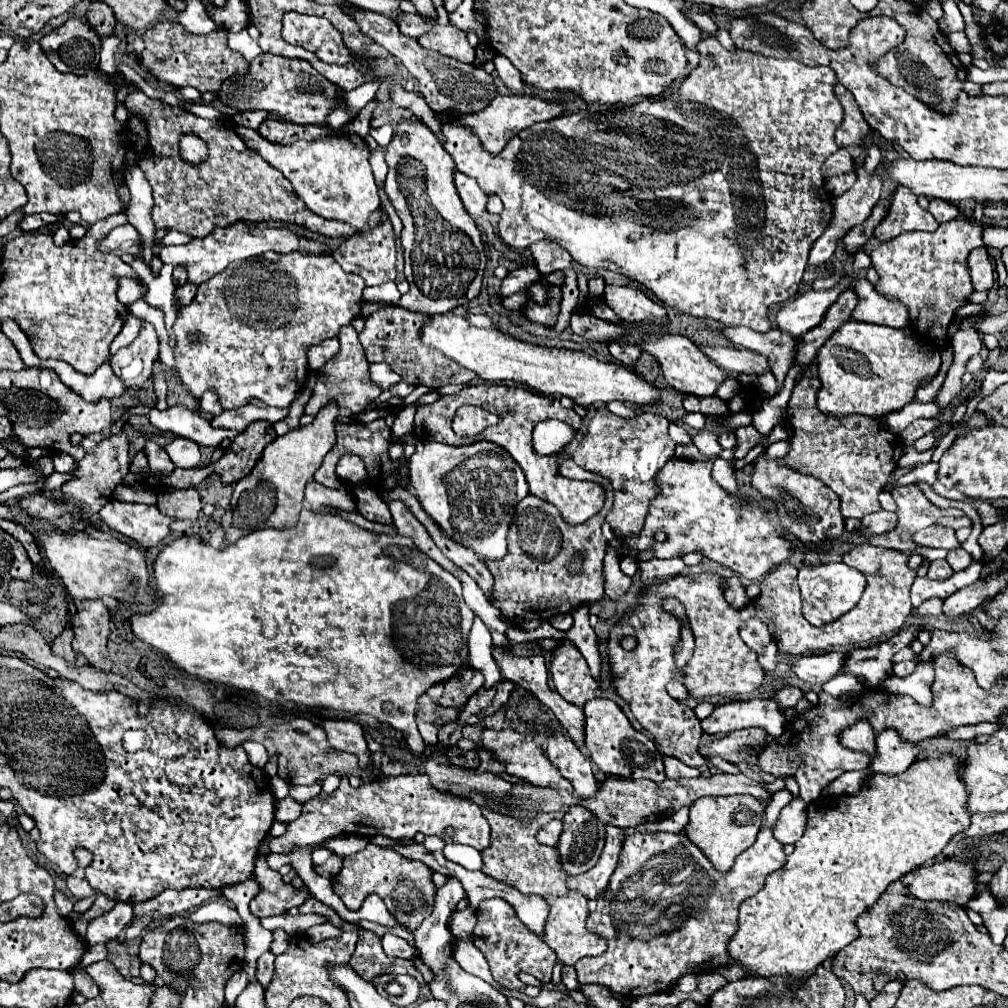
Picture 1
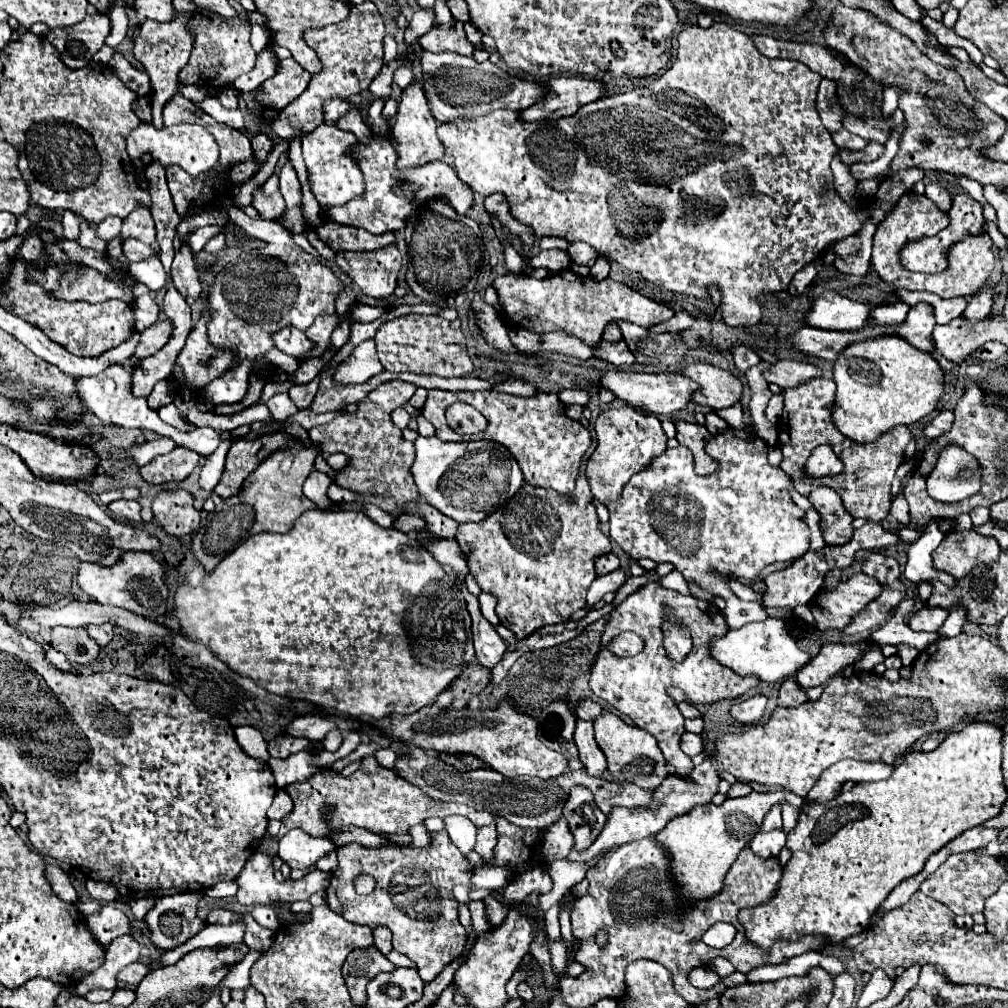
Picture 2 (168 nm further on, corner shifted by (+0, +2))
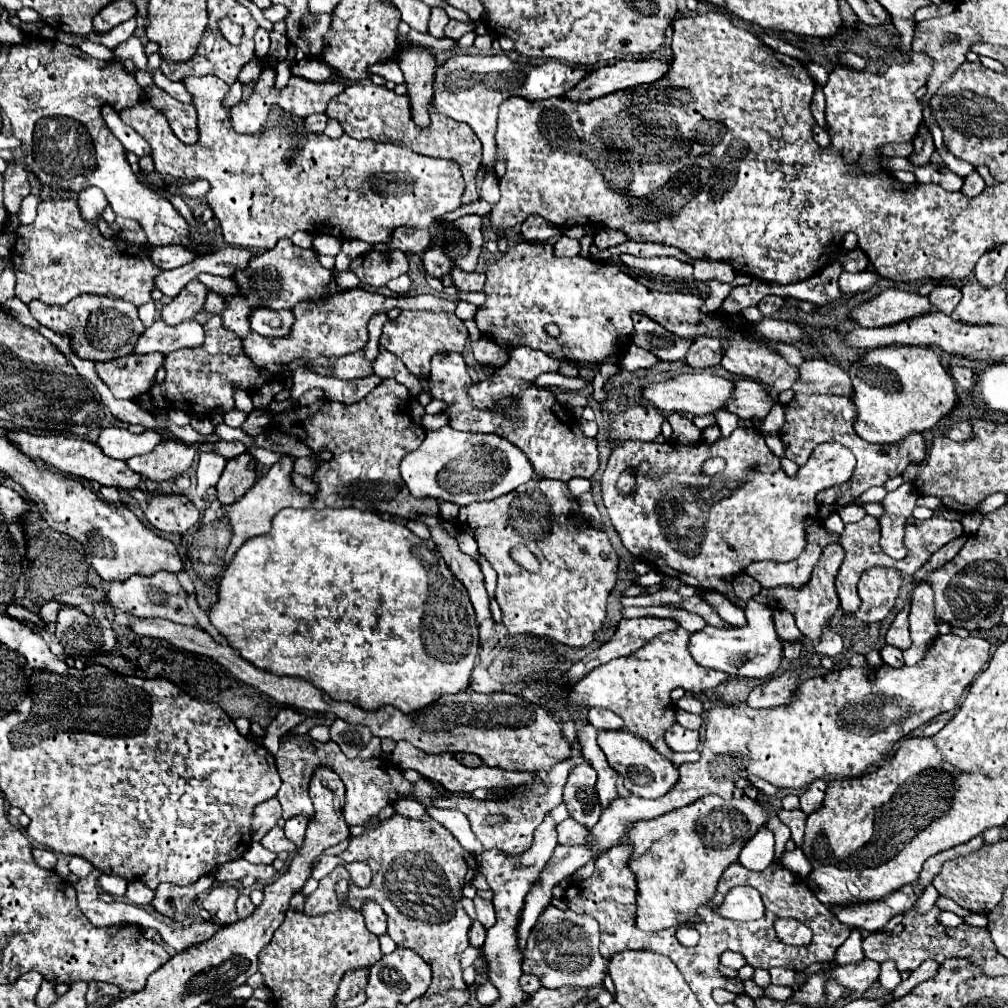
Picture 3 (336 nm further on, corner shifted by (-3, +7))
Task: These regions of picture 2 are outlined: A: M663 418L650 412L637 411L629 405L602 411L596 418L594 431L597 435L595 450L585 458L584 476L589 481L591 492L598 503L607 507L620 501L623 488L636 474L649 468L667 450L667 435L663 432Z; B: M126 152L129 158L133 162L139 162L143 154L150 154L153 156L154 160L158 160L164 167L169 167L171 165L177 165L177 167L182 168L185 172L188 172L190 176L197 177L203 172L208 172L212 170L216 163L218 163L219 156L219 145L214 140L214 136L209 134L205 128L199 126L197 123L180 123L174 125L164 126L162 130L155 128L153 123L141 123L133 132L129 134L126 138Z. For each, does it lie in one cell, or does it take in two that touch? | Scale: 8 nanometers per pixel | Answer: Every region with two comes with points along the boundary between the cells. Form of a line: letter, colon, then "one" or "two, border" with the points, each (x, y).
A: one
B: one

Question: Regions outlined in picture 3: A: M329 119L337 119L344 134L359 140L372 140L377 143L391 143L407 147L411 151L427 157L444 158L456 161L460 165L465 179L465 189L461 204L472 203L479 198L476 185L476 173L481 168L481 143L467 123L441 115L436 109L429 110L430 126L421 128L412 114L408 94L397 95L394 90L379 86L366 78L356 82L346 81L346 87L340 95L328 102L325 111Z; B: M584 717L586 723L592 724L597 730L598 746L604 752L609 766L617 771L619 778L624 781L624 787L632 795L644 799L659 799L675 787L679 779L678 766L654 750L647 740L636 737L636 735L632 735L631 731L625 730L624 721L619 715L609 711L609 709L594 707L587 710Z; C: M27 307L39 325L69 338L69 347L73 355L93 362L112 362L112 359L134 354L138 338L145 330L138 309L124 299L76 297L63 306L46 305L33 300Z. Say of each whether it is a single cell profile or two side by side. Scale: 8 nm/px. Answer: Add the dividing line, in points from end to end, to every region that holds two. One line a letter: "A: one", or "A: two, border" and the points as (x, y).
A: one
B: two, border (624, 730), (600, 730), (597, 732)
C: one

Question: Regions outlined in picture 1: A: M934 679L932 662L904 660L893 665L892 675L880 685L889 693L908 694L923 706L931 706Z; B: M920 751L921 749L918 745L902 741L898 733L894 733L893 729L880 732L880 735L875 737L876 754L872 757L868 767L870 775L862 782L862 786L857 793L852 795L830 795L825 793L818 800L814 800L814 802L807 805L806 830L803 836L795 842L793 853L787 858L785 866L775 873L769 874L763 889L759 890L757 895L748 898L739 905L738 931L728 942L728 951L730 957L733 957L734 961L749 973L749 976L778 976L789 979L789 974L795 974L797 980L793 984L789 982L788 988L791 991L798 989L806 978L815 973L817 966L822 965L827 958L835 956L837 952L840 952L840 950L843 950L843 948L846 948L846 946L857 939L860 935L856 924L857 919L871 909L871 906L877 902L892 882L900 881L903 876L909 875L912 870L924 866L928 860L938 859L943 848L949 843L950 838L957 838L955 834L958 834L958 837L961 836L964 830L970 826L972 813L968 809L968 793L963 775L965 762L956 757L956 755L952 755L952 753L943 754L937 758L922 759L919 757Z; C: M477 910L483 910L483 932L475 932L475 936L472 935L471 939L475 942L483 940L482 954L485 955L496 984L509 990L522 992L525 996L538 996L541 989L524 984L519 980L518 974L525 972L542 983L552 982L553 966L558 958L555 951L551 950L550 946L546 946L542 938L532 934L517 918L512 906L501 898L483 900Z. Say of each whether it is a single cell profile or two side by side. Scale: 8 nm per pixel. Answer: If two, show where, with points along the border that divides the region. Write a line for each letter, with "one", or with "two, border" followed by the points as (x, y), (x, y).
A: two, border (916, 662), (914, 670), (907, 675), (892, 675)
B: two, border (919, 757), (899, 774), (875, 773), (870, 775)
C: one

